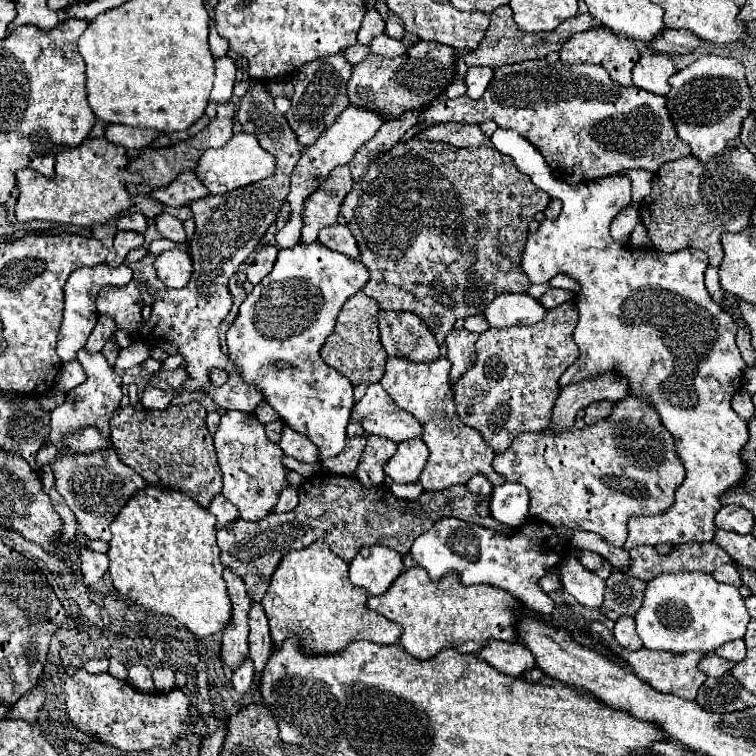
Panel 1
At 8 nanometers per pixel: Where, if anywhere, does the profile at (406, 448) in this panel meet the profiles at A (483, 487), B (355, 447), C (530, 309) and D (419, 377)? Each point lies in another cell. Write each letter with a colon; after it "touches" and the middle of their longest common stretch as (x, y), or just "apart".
A: apart
B: apart
C: apart
D: touches (427, 457)

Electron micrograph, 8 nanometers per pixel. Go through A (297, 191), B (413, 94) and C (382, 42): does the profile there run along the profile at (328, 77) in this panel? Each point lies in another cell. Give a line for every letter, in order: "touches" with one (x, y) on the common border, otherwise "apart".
A: touches (327, 128)
B: touches (346, 86)
C: apart

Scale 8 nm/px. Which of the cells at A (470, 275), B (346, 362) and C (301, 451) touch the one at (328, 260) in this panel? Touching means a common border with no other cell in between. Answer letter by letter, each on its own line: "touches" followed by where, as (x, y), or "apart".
A: touches (368, 270)
B: touches (329, 334)
C: touches (308, 438)

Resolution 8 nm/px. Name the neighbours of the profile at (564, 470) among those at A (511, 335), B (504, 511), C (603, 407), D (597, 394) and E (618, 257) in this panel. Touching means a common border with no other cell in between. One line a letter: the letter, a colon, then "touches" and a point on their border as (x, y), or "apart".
A: touches (517, 436)
B: touches (527, 491)
C: touches (603, 418)
D: touches (557, 433)
E: touches (676, 456)

